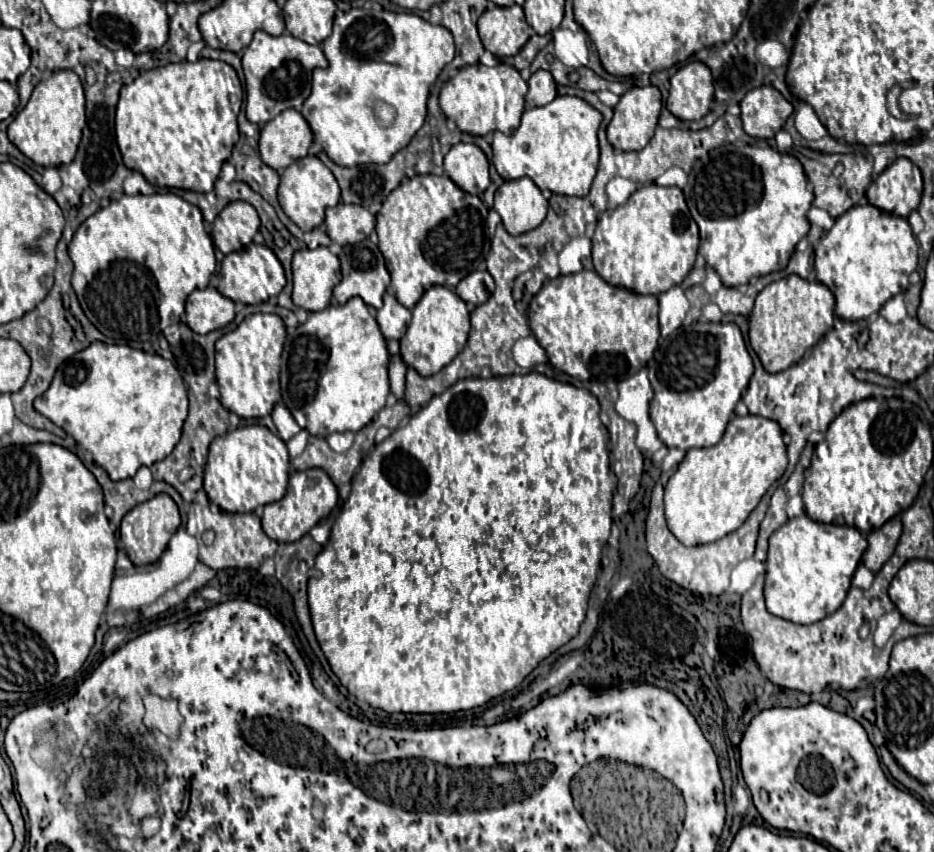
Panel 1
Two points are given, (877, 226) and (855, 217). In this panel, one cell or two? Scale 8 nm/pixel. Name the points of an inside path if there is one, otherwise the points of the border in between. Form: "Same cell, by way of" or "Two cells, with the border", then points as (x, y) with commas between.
Same cell, by way of (859, 237)

